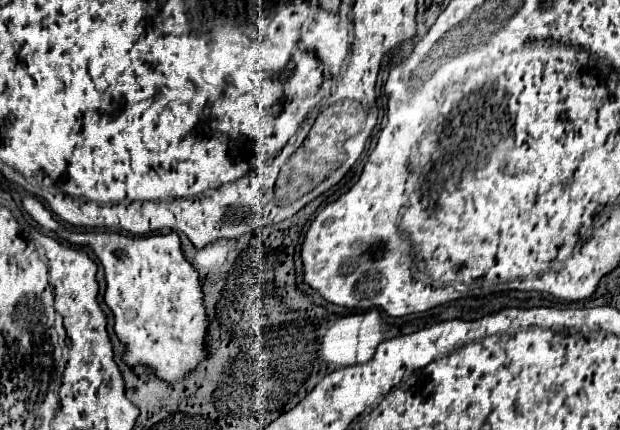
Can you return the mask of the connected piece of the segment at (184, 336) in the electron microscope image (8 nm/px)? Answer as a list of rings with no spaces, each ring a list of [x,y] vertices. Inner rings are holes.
[[[25,196],[23,208],[41,228],[55,232],[69,244],[89,246],[101,260],[107,278],[105,304],[113,310],[115,332],[127,346],[127,364],[149,364],[161,380],[175,382],[185,378],[197,362],[207,356],[203,338],[209,320],[203,306],[199,276],[183,258],[181,242],[175,232],[145,238],[117,232],[71,232],[59,224],[35,196]]]

